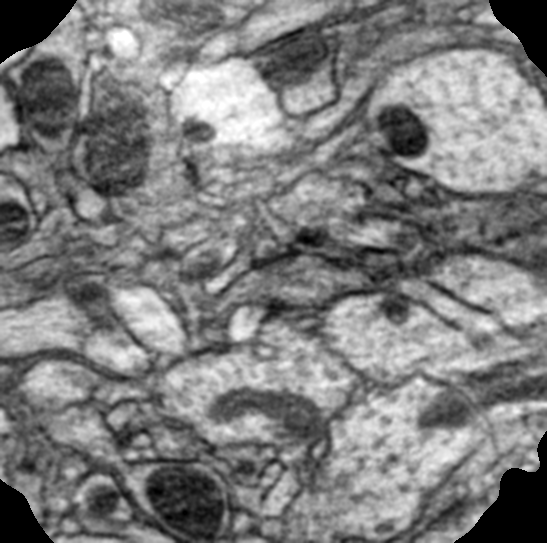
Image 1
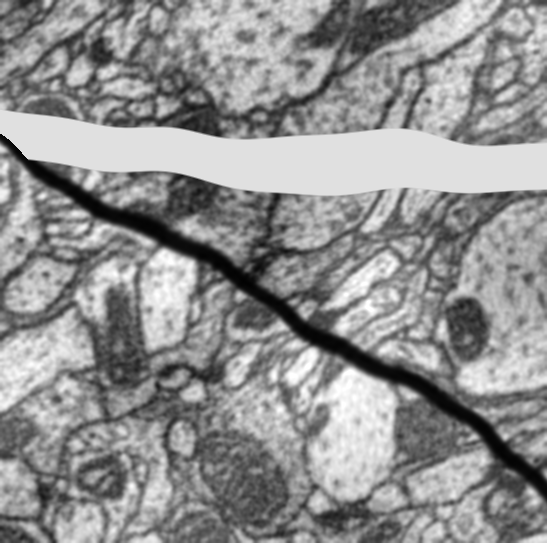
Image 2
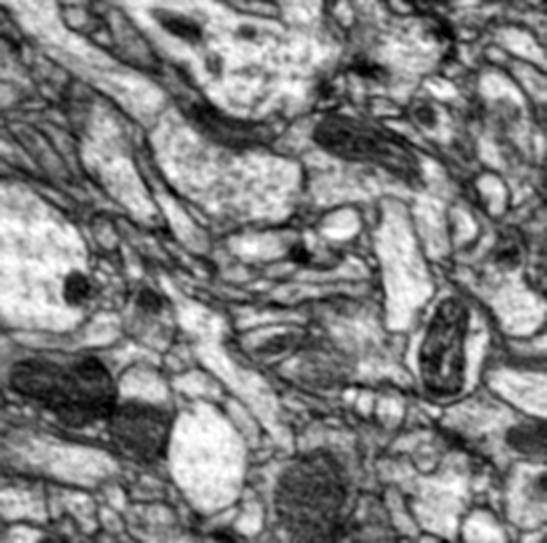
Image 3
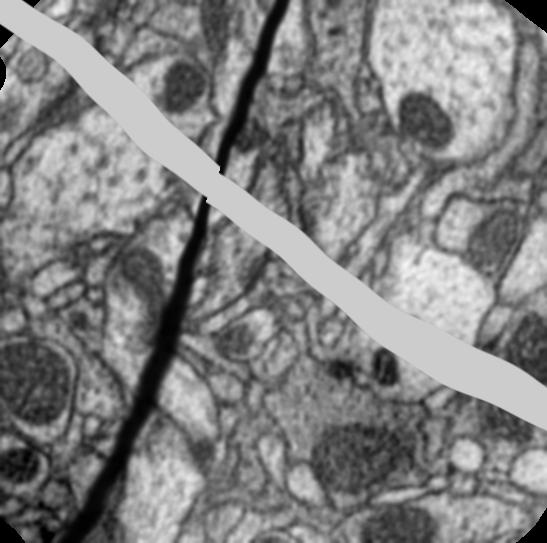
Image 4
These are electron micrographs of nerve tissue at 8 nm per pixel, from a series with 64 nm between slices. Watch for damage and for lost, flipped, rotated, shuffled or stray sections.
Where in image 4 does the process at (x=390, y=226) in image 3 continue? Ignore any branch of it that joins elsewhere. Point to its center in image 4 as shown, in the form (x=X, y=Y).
(x=171, y=384)

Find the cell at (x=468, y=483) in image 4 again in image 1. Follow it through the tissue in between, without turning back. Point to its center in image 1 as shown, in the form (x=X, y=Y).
(x=94, y=39)

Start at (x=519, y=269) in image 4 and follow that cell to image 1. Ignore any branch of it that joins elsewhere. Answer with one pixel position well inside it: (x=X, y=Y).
(x=295, y=10)

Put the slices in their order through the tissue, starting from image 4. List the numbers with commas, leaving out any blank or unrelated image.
4, 1, 2, 3

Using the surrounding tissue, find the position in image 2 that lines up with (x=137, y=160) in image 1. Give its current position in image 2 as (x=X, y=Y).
(x=247, y=448)

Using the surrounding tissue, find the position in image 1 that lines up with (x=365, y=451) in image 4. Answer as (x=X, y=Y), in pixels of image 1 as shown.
(x=124, y=141)

